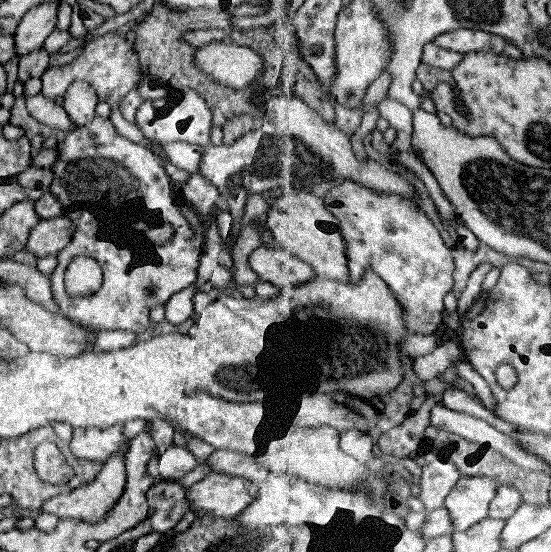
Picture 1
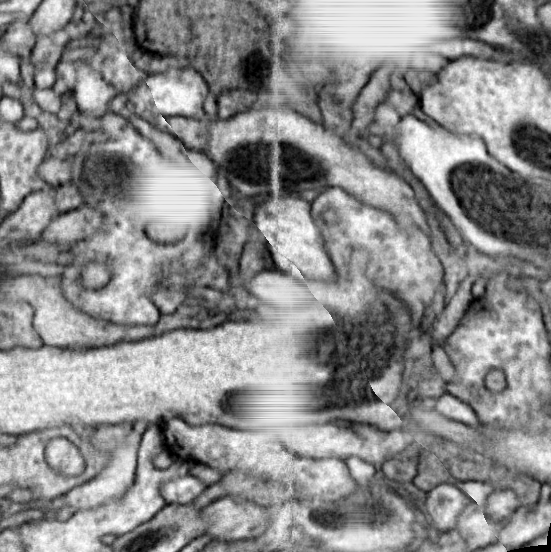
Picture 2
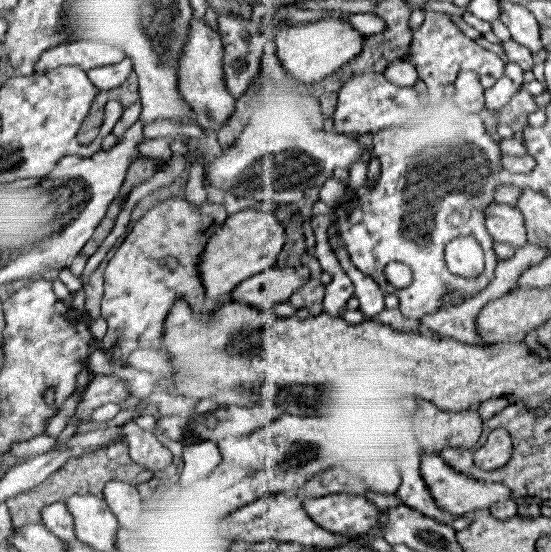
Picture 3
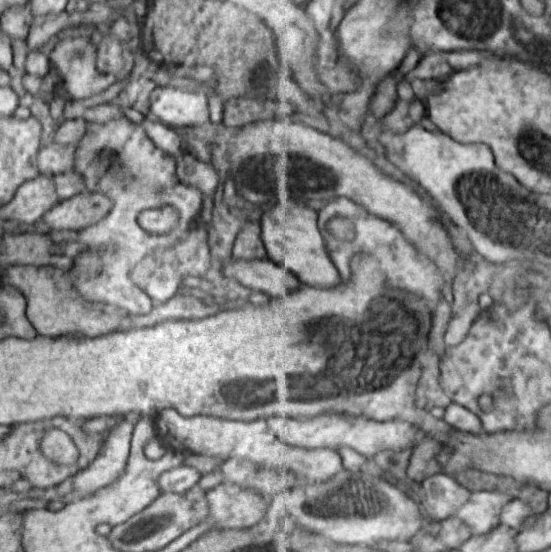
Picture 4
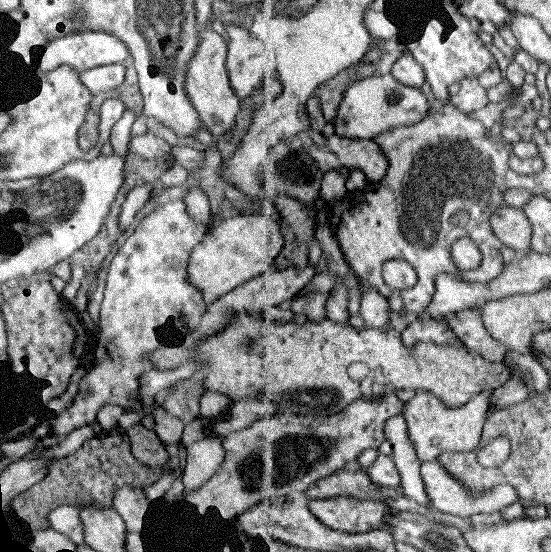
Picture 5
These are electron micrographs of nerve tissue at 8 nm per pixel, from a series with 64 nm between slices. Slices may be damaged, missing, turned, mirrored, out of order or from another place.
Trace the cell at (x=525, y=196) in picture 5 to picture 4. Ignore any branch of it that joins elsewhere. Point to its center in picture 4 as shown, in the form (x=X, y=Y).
(x=68, y=185)

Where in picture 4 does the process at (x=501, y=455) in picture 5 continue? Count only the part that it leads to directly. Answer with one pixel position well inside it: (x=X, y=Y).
(x=58, y=447)

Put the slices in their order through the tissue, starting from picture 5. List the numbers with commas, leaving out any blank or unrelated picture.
5, 3, 1, 2, 4

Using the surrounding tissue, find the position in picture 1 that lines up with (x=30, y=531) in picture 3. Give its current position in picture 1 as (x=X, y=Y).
(x=524, y=515)

